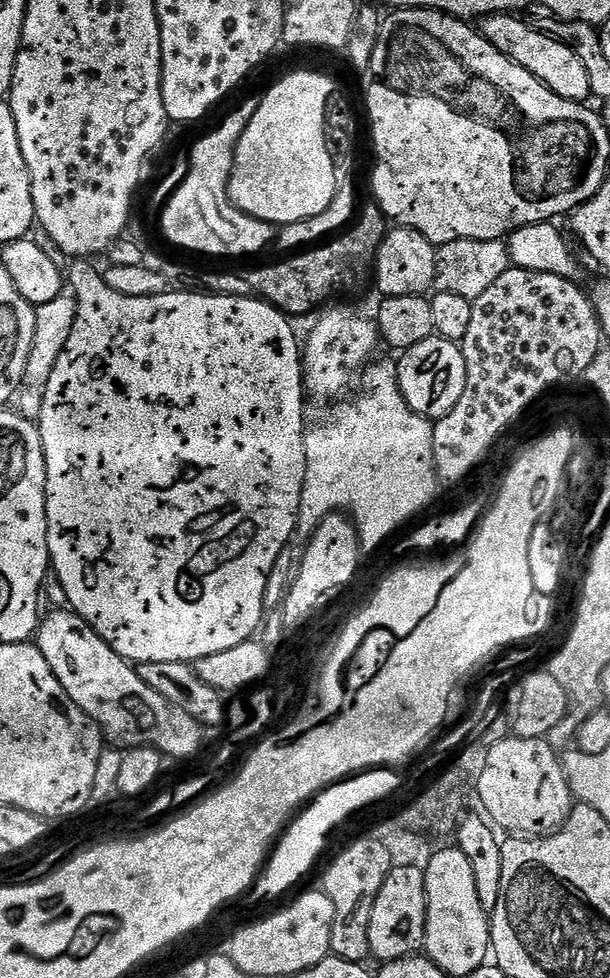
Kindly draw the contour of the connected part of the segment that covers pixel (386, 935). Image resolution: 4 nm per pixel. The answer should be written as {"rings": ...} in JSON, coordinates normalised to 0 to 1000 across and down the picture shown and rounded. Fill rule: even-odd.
{"rings":[[[690,884],[652,885],[626,903],[625,912],[613,922],[605,945],[605,971],[623,984],[662,982],[680,978],[695,968],[702,943],[702,915]]]}

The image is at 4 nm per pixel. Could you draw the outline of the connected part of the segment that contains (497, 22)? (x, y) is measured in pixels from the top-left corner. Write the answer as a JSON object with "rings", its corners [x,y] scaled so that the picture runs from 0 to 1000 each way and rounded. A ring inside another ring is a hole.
{"rings":[[[815,14],[795,16],[785,21],[784,32],[805,43],[823,55],[830,55],[849,67],[869,72],[869,76],[893,86],[908,96],[915,96],[930,102],[957,104],[967,98],[967,79],[961,76],[961,69],[954,65],[952,59],[943,54],[934,46],[928,46],[885,33],[879,27],[864,25],[846,14]]]}

